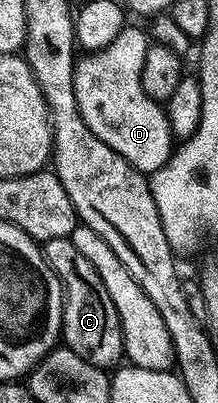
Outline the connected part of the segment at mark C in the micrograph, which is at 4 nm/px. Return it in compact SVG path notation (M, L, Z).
M69 238L44 241L43 253L48 271L63 285L60 339L64 347L98 366L116 365L116 360L123 356L121 324L117 321L117 312L95 266L91 266L91 262L87 262L87 258L75 250Z

